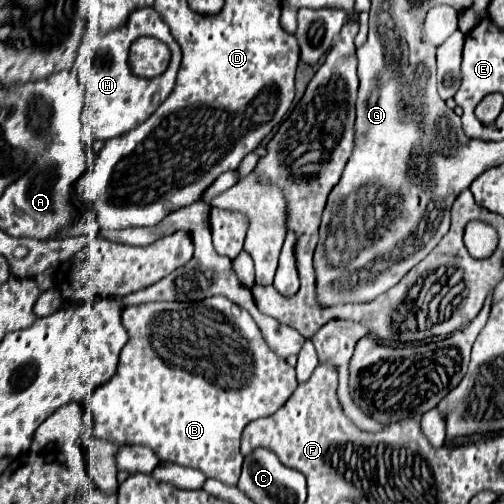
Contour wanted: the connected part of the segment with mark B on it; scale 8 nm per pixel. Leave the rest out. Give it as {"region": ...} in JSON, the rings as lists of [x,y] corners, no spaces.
{"region":[[[210,297],[210,299],[204,299],[202,303],[178,303],[178,301],[174,301],[174,303],[130,305],[122,313],[122,325],[126,327],[130,339],[128,339],[128,345],[120,353],[120,363],[118,363],[118,371],[116,371],[114,379],[100,385],[94,391],[94,395],[90,395],[88,399],[82,401],[84,411],[88,411],[92,415],[92,437],[108,439],[108,441],[114,441],[118,445],[146,445],[146,447],[154,449],[156,455],[160,457],[160,461],[164,461],[164,463],[170,461],[170,463],[178,463],[184,467],[194,467],[194,469],[202,471],[208,478],[215,478],[222,483],[236,485],[238,477],[240,477],[240,463],[242,463],[240,435],[250,421],[276,413],[286,403],[286,399],[294,393],[294,389],[298,387],[294,367],[290,367],[282,357],[278,357],[268,347],[258,325],[250,317],[250,313],[246,309],[238,307],[236,303],[228,301],[226,297]]]}

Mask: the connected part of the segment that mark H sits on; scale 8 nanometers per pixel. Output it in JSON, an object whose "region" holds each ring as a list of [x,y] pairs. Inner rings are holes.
{"region":[[[142,7],[136,9],[128,23],[122,27],[116,27],[112,31],[106,31],[102,35],[100,29],[86,29],[82,43],[78,47],[78,57],[74,65],[84,65],[84,109],[82,109],[82,127],[84,135],[88,135],[94,141],[108,141],[116,135],[132,131],[136,125],[146,121],[158,105],[172,93],[176,85],[176,73],[180,69],[182,51],[176,39],[172,37],[168,25],[160,19],[160,15],[154,11],[154,7]],[[140,35],[152,35],[166,43],[172,51],[172,61],[164,75],[154,79],[142,79],[132,75],[128,67],[128,51],[132,41],[136,41]],[[92,103],[92,105],[86,105]]]}

